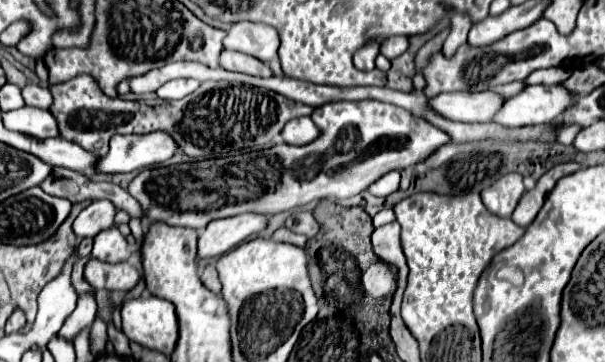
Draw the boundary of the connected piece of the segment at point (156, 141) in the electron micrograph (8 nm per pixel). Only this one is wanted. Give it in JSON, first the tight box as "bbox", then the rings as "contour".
{"bbox":[95,131,175,173],"contour":[[[165,131],[151,135],[113,135],[107,155],[95,163],[95,173],[131,173],[167,161],[175,153],[175,141]]]}

